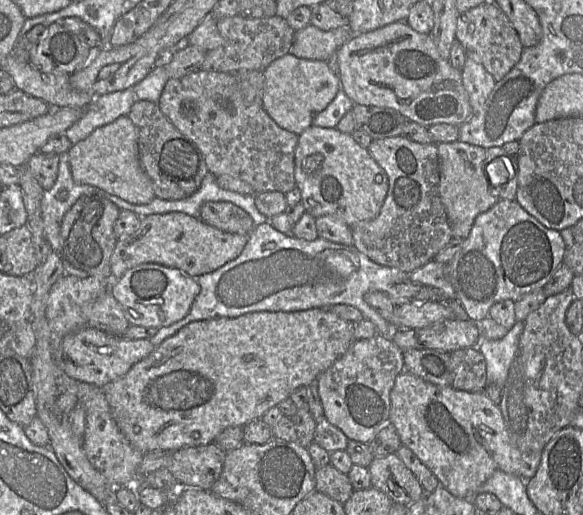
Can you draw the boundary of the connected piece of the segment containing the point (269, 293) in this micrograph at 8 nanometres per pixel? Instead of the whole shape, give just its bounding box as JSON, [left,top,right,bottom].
[41,151,409,347]

